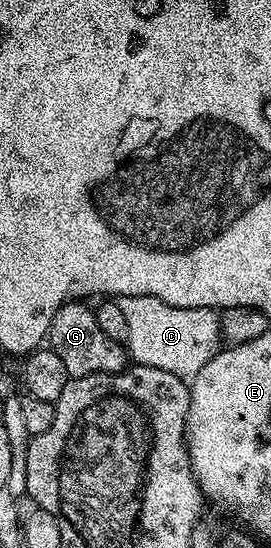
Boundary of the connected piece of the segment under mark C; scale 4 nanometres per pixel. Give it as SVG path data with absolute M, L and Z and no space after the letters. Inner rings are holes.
M119 296L116 297L119 310L123 310L123 319L127 322L127 338L123 341L127 356L133 364L155 366L155 370L167 370L183 381L197 376L207 362L220 352L222 341L222 317L211 308L180 308L171 306L154 296Z

